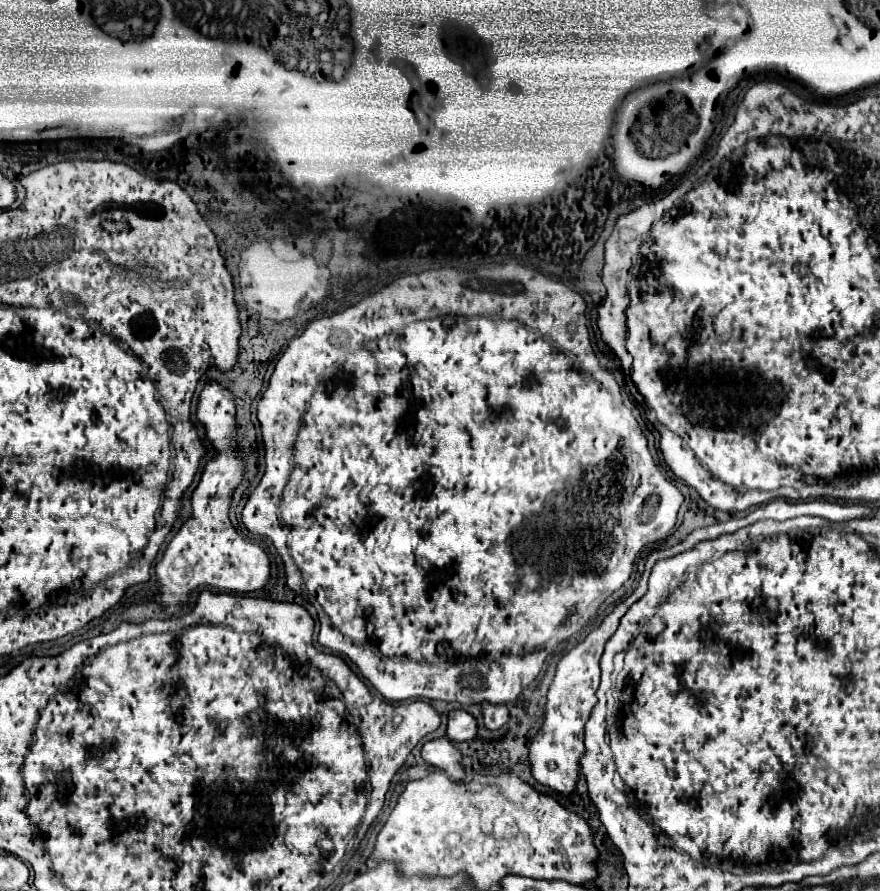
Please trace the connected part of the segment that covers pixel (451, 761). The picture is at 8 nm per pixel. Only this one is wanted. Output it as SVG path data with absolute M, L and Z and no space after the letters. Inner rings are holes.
M438 738L438 740L426 742L422 748L422 758L426 762L430 762L432 766L448 772L448 776L452 780L464 780L464 776L466 776L466 770L462 766L462 754L448 738Z

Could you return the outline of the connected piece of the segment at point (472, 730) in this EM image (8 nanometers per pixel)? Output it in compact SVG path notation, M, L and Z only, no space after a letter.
M464 710L450 712L446 736L452 742L468 742L468 740L474 740L476 738L476 732L478 732L478 724L476 724L476 720L474 720L472 714L468 714Z

